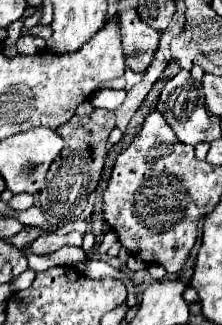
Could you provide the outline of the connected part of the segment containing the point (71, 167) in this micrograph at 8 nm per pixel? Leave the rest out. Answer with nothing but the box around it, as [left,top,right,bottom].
[38,110,114,224]

